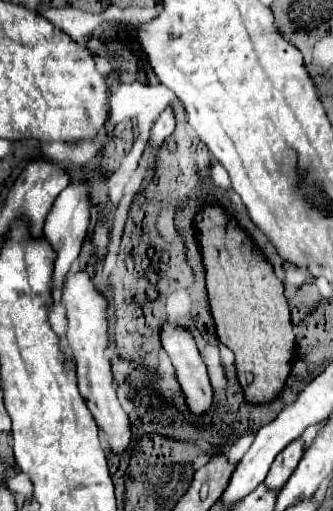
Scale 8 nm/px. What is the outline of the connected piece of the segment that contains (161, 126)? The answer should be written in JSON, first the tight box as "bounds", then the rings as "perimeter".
{"bounds":[150,108,174,154],"perimeter":[[[166,108],[160,118],[154,122],[152,130],[150,130],[150,148],[152,148],[152,154],[162,146],[164,138],[168,138],[174,130],[174,114],[172,114],[172,108]]]}

